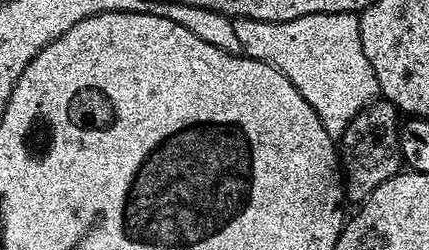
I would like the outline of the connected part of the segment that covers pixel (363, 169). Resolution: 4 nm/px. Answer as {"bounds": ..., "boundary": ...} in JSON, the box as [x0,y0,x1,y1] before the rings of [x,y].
{"bounds":[338,100,401,204],"boundary":[[[376,100],[365,107],[349,122],[343,135],[338,138],[338,153],[344,179],[344,192],[347,201],[359,204],[386,180],[401,173],[400,127],[401,115],[387,100]]]}

